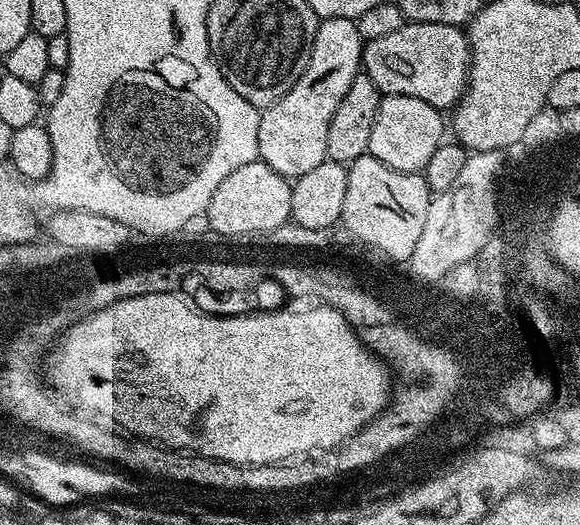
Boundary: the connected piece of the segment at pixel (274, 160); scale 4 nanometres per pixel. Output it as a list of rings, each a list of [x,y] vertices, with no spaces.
[[[335,17],[318,22],[299,81],[279,101],[261,111],[257,150],[260,162],[290,181],[326,162],[327,129],[331,129],[331,117],[335,117],[339,101],[362,70],[362,50],[363,40],[354,20]]]

